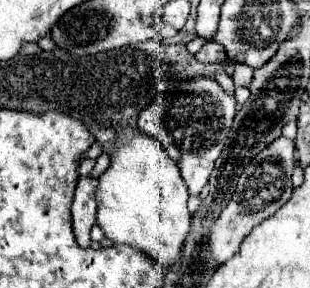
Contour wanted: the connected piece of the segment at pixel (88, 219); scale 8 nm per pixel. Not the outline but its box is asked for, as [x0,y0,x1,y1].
[72,178,96,248]

